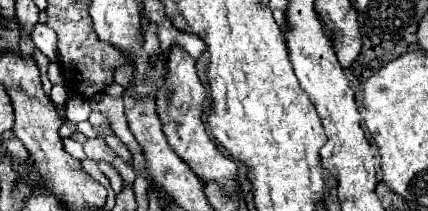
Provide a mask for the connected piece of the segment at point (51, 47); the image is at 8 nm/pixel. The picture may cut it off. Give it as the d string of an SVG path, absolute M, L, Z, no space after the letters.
M38 22L38 24L34 24L30 38L32 38L34 46L50 58L50 62L58 60L58 56L56 56L56 32L52 28L46 28L46 24Z

